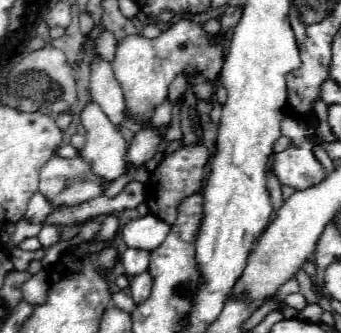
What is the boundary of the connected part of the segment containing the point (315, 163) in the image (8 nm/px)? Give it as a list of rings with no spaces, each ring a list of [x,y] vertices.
[[[291,144],[287,150],[271,156],[271,170],[277,180],[295,190],[303,190],[319,184],[325,178],[325,172],[319,160],[313,156],[309,144],[295,146]]]

